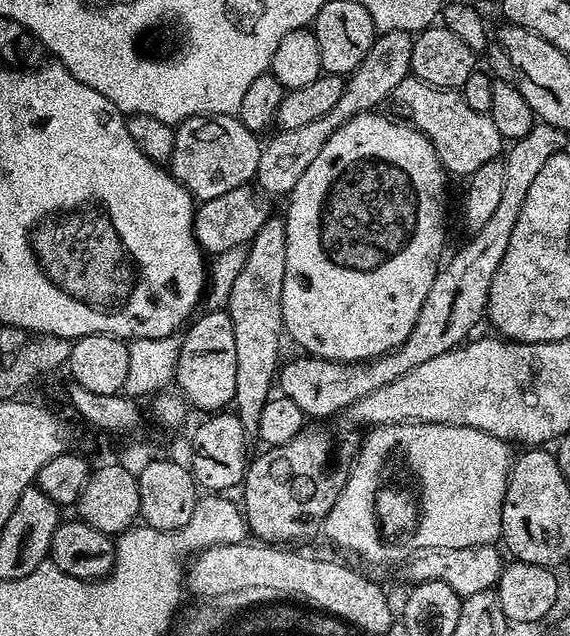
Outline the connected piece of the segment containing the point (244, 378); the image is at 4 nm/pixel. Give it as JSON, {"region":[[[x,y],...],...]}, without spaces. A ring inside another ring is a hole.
{"region":[[[271,217],[259,229],[259,233],[248,244],[247,261],[235,285],[231,285],[231,297],[227,310],[231,317],[231,329],[235,329],[235,414],[243,425],[245,436],[258,440],[259,418],[263,405],[271,397],[275,387],[275,376],[279,371],[277,358],[281,355],[283,340],[283,277],[287,269],[287,233],[285,220]]]}

